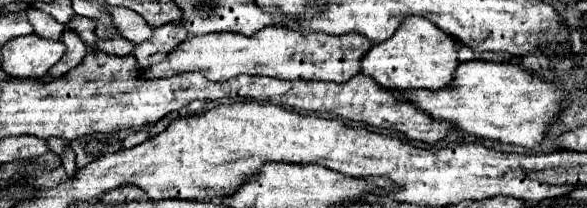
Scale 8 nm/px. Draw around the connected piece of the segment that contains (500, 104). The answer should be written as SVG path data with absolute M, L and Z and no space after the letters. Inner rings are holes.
M481 59L459 63L451 83L445 89L439 91L411 89L391 93L399 99L409 101L429 117L455 125L455 129L463 133L481 139L513 143L525 149L533 149L541 143L545 127L549 127L549 123L553 123L553 115L557 115L557 103L565 99L561 89L537 77L531 77L529 71L517 65Z

